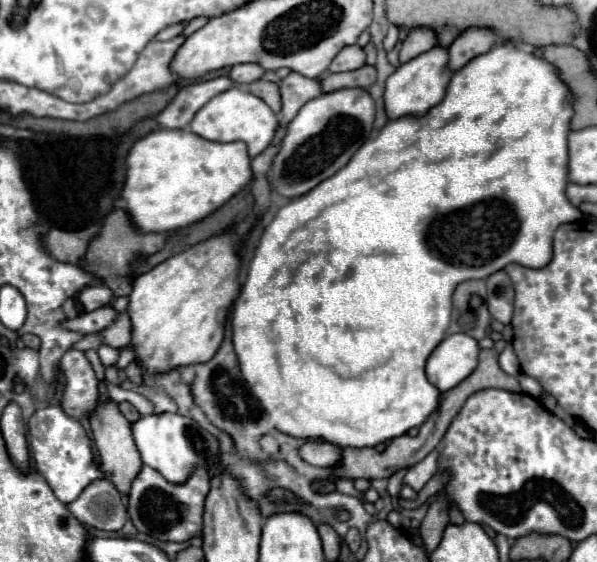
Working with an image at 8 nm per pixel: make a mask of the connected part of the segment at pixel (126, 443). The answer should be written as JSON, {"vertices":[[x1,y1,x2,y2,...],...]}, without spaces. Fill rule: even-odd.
{"vertices":[[113,400,97,402,97,406,89,412,89,424,91,424,91,430,93,430,93,438,95,438,95,446,97,446,103,470,109,474,109,480,117,486,117,490,121,494,127,494,133,478,139,474,141,464,143,464,141,456,139,456,139,452,133,444,131,424,127,422,127,418,121,414,119,406]]}

